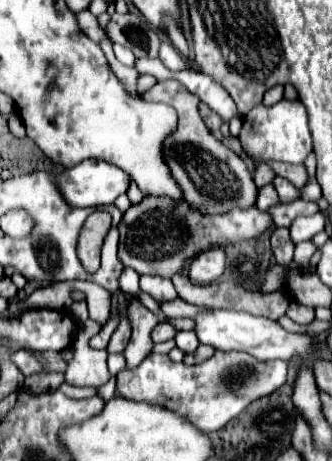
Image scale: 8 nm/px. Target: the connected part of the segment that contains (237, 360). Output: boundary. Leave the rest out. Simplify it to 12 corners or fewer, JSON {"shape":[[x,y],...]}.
{"shape":[[215,351],[191,367],[151,353],[117,393],[223,429],[277,391],[287,363]]}

